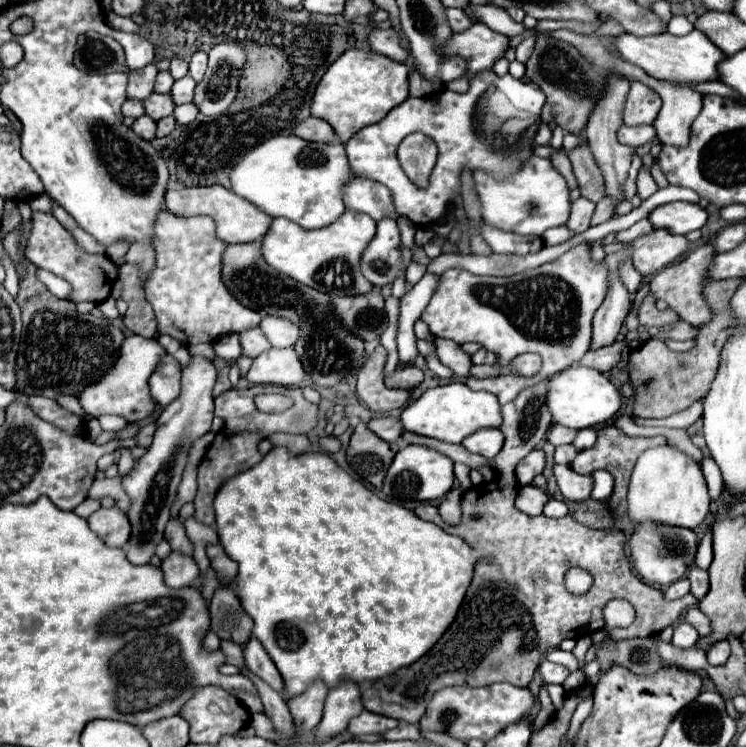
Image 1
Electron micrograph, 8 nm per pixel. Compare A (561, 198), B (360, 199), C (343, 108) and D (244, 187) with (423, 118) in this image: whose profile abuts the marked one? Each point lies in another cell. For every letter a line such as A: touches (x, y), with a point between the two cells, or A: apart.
A: touches (507, 176)
B: touches (368, 179)
C: touches (379, 120)
D: touches (348, 160)

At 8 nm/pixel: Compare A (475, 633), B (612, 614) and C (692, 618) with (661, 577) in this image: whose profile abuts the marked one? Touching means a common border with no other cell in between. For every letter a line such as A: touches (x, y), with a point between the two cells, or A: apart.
A: touches (632, 565)
B: apart
C: apart

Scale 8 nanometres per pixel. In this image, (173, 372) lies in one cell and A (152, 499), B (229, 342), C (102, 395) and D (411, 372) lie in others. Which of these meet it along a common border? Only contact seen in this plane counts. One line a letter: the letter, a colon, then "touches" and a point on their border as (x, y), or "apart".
A: touches (179, 390)
B: apart
C: touches (149, 384)
D: apart

